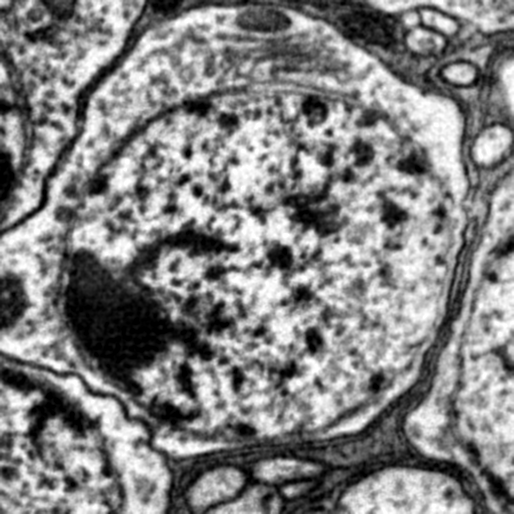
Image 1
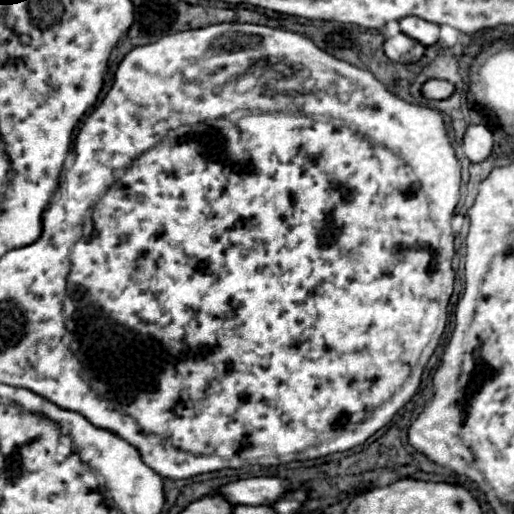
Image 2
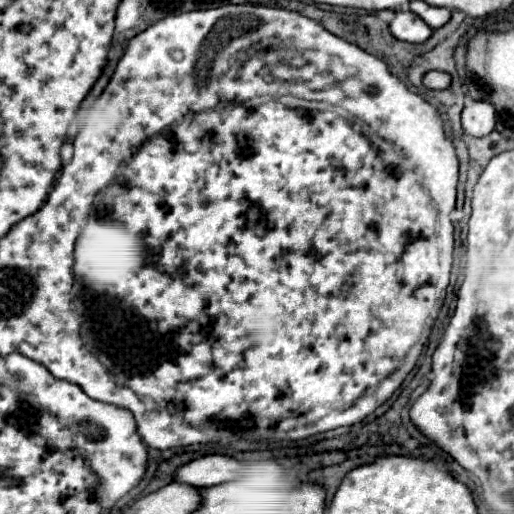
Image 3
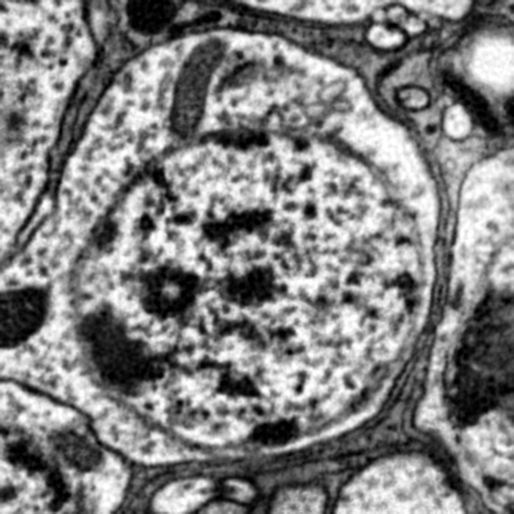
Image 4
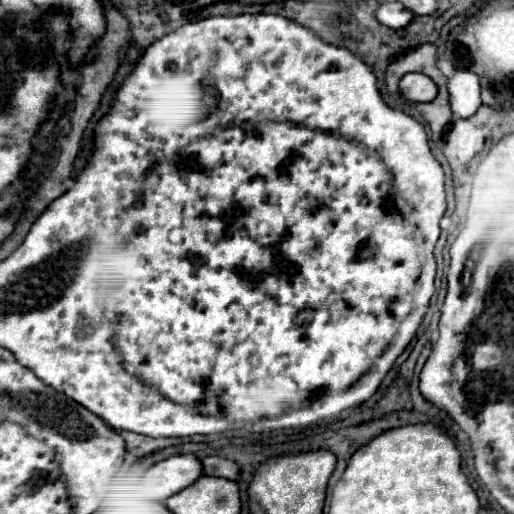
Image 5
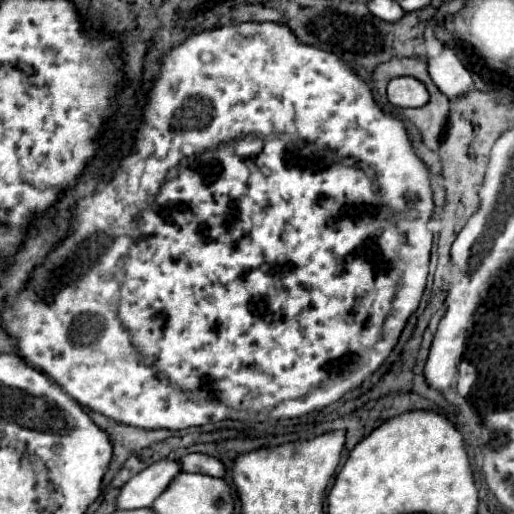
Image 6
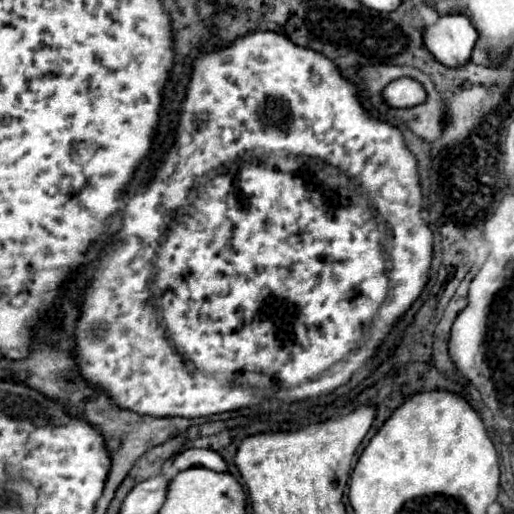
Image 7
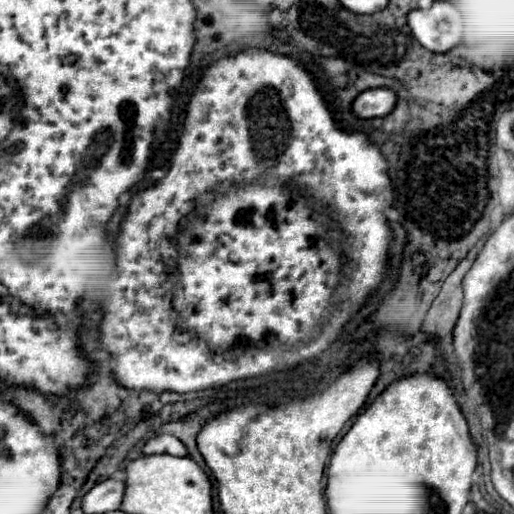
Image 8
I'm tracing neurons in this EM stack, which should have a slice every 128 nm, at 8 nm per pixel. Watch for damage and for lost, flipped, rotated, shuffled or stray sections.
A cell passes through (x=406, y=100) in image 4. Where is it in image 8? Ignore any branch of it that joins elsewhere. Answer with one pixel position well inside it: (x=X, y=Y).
(x=376, y=103)

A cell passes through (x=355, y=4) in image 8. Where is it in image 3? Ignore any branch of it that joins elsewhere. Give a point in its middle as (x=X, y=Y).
(x=407, y=27)

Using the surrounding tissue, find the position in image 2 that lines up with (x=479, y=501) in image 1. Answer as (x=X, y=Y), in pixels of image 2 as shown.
(x=487, y=511)

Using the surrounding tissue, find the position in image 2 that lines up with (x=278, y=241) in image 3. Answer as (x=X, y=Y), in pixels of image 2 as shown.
(x=275, y=260)

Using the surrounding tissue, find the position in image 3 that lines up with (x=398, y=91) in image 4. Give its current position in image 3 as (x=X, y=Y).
(x=414, y=76)

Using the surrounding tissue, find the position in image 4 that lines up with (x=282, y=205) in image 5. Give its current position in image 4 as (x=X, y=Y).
(x=271, y=224)

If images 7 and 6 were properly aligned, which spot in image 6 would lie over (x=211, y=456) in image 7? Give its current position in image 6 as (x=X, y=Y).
(x=194, y=457)

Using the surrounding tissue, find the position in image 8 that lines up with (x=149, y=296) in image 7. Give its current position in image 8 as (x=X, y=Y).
(x=133, y=284)

